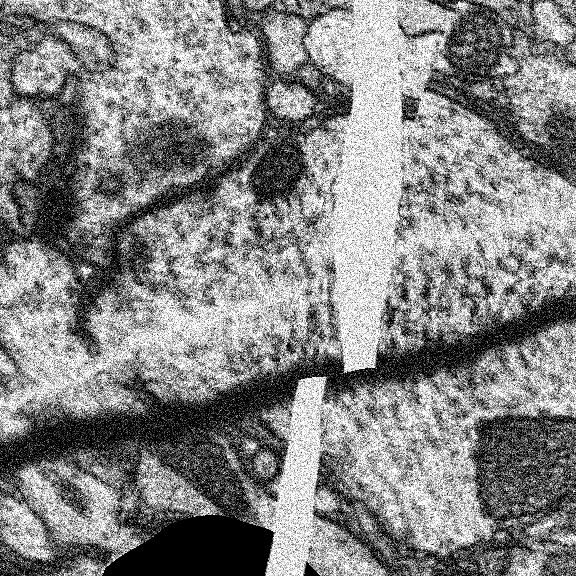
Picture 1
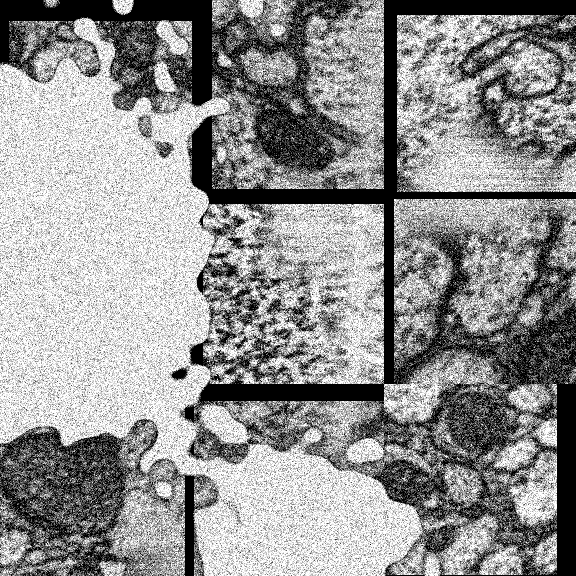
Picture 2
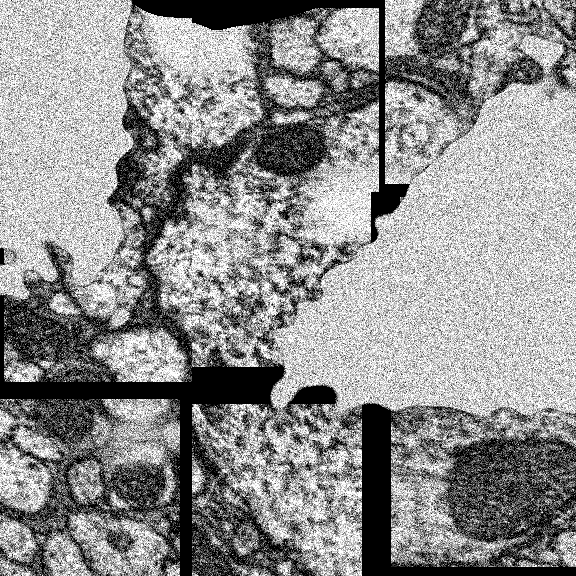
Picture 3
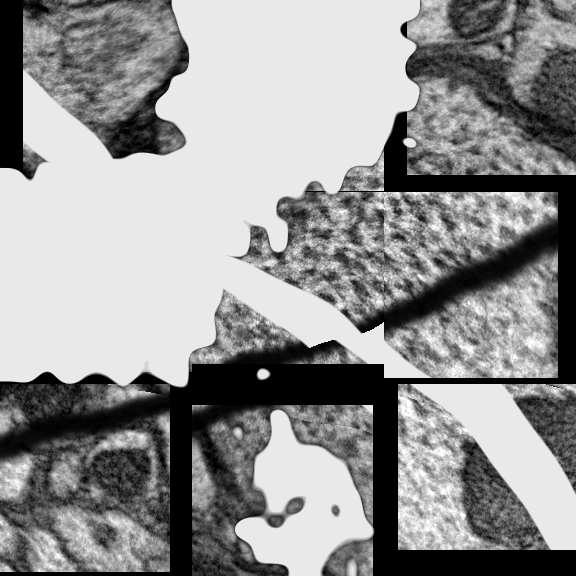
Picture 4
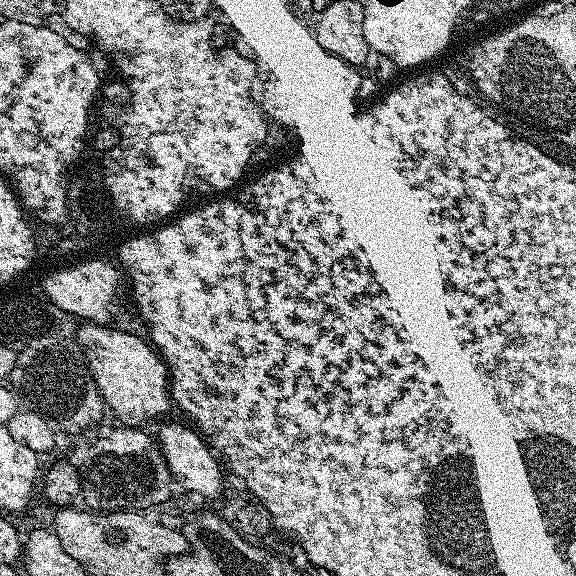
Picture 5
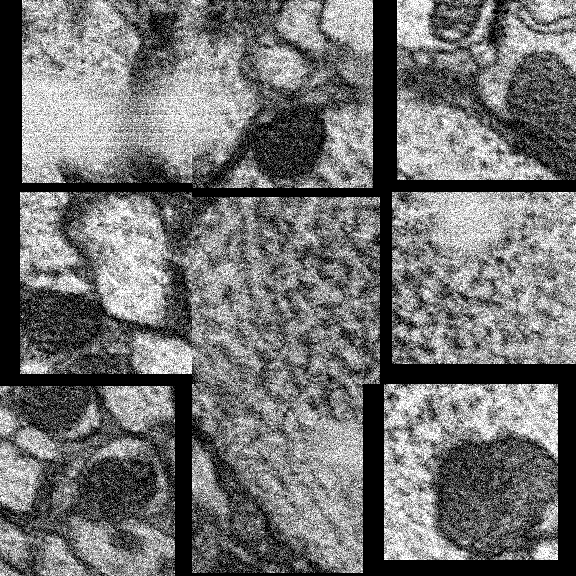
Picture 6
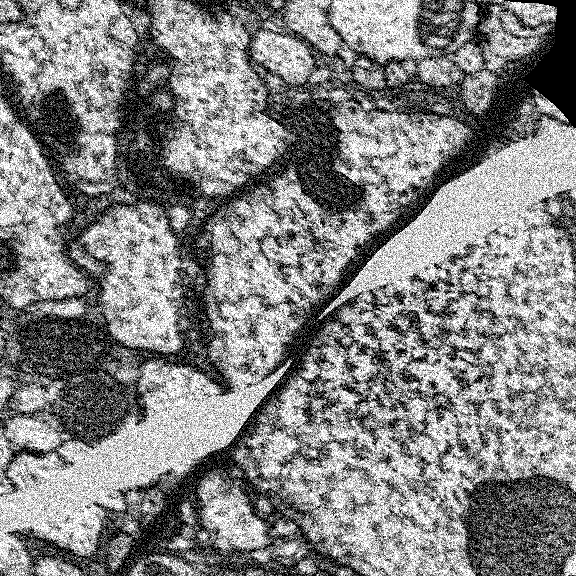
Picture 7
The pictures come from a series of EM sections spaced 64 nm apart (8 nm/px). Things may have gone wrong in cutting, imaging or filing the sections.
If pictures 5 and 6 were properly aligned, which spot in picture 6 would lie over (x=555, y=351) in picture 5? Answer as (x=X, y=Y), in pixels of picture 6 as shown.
(x=556, y=348)

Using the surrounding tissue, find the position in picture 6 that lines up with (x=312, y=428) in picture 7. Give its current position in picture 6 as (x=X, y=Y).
(x=279, y=415)

